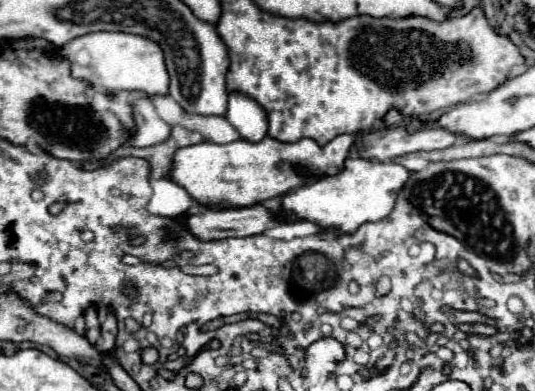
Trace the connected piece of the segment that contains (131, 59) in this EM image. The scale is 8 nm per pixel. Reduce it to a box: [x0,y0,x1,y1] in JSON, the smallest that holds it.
[60,32,170,96]

